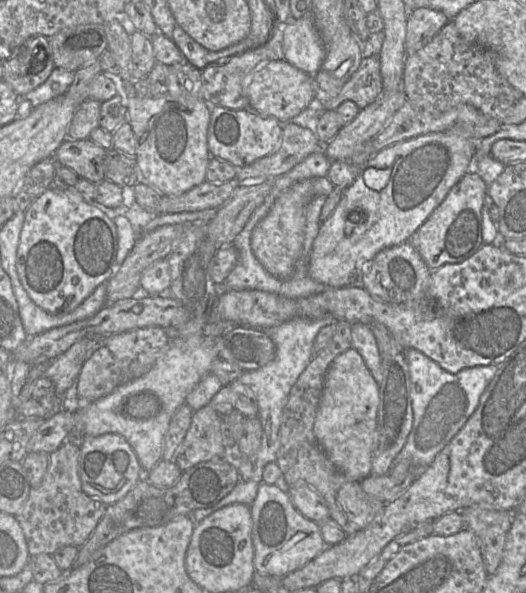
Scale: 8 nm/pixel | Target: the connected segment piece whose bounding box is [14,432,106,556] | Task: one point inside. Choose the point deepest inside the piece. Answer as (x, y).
(58, 513)

